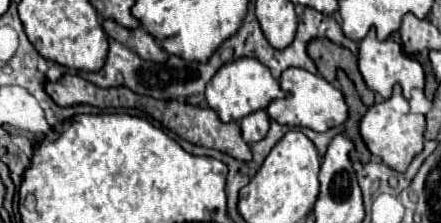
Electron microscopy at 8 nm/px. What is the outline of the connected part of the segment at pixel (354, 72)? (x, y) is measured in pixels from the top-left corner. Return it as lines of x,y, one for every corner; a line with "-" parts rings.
313,39
309,43
307,51
309,51
309,57
315,61
315,65
323,77
333,81
335,69
343,69
349,75
349,79
355,83
361,101
367,107
371,107
375,103
375,93
365,85
365,81
359,73
359,67
357,67
357,57
349,49
337,45
329,39

